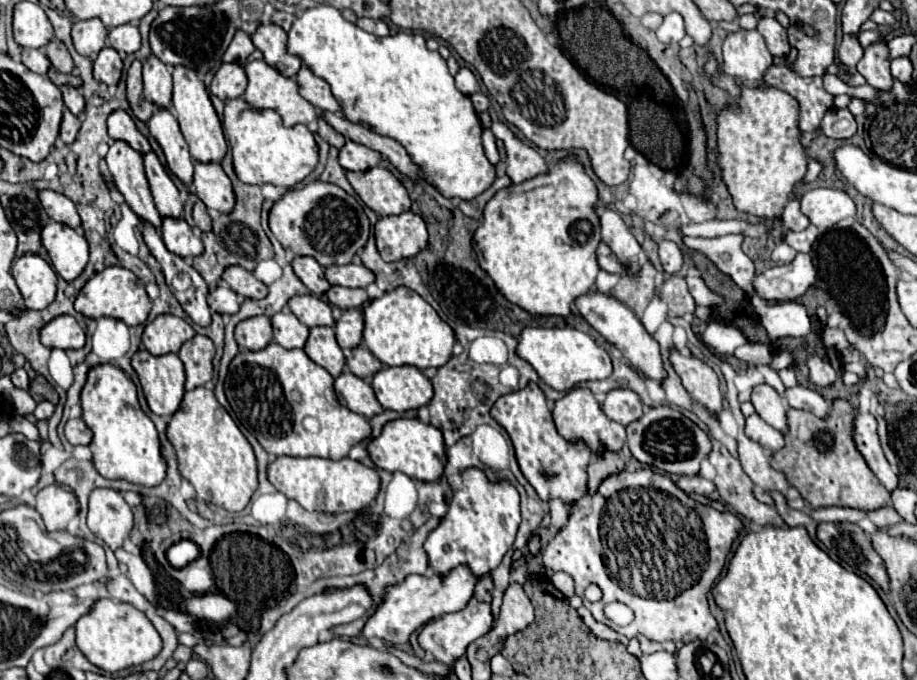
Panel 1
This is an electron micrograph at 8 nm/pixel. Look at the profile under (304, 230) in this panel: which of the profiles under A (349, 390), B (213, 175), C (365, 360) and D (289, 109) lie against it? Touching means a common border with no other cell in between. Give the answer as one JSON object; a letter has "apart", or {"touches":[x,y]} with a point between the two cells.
{"A":"apart","B":"apart","C":"apart","D":"apart"}

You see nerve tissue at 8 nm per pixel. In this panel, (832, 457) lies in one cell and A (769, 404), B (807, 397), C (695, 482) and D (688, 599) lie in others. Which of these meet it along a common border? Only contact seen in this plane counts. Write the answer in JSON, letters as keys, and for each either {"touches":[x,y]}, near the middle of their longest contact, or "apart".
{"A":{"touches":[786,420]},"B":{"touches":[812,411]},"C":"apart","D":"apart"}

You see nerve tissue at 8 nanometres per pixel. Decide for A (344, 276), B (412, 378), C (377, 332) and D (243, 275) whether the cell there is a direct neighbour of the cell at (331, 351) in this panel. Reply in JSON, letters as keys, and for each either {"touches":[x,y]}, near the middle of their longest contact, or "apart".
{"A":"apart","B":"apart","C":"apart","D":"apart"}

